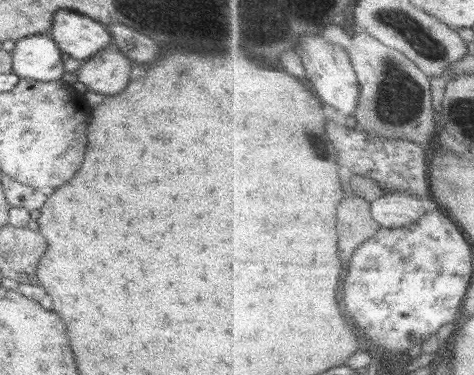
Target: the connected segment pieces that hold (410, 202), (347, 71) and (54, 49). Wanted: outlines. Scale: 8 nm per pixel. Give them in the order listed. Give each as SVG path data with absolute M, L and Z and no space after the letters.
M387 192L373 203L373 217L387 229L410 226L428 215L431 203L410 192Z
M312 34L304 35L298 40L296 49L308 68L309 84L326 106L330 110L338 110L342 115L354 116L360 102L362 86L348 48L328 42L322 34Z
M48 34L18 39L11 53L13 73L40 82L62 79L66 74L62 53Z

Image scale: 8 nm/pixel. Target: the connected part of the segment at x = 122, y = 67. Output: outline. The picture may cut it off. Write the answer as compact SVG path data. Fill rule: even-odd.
M112 43L86 59L75 72L77 80L105 97L120 94L130 82L129 59Z

